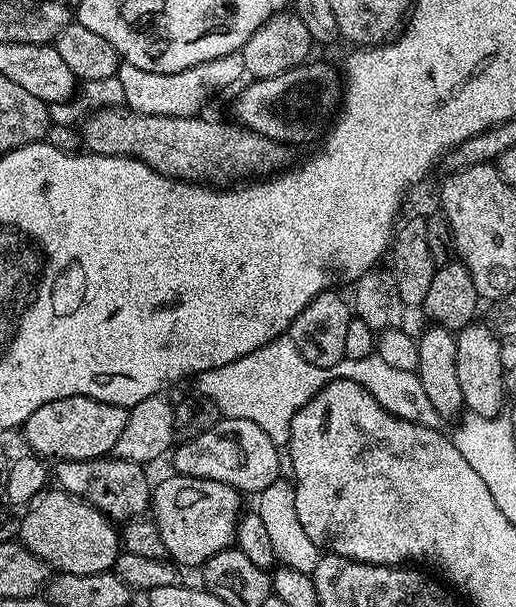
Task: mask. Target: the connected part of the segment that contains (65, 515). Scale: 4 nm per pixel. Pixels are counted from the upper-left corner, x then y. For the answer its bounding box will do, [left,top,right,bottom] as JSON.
[19,486,122,574]

